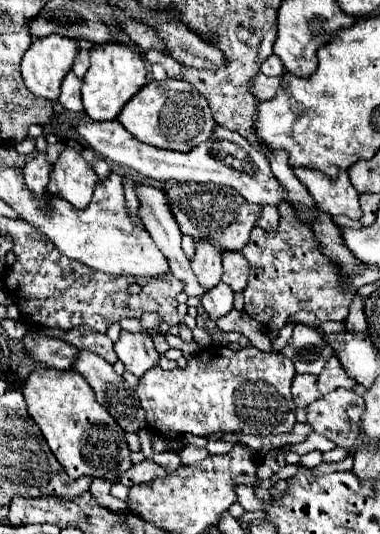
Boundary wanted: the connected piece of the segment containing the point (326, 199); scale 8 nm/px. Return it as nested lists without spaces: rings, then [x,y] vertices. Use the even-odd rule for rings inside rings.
[[[298,167],[294,169],[294,175],[298,177],[298,181],[302,181],[302,185],[306,185],[308,193],[324,213],[330,213],[332,217],[346,215],[350,219],[362,217],[358,191],[352,187],[346,171],[340,171],[336,179],[330,179],[322,171]]]

